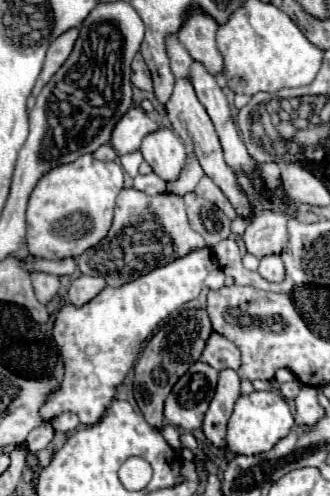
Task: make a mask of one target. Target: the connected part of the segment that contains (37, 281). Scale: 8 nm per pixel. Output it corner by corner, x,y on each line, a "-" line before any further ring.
32,273
32,285
36,291
36,299
46,305
58,293
60,279
54,275
46,275
46,273

